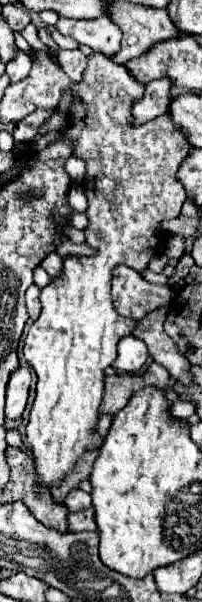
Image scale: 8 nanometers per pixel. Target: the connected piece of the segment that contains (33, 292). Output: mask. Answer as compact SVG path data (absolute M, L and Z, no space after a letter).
M32 284L25 294L25 302L28 314L32 320L37 320L41 312L41 304L39 301L40 289L36 284Z

